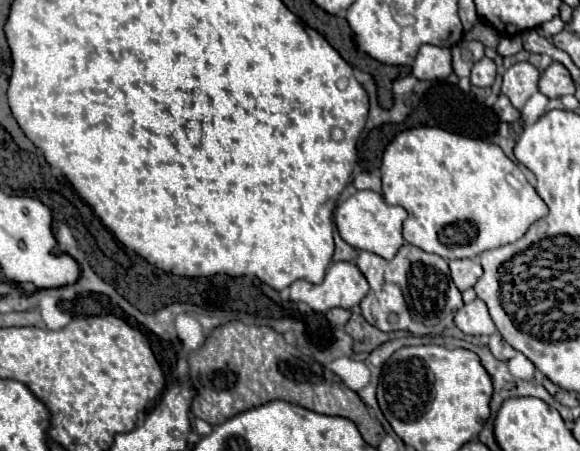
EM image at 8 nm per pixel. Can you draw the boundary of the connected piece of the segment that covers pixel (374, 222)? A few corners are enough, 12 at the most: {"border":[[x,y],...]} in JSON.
{"border":[[378,192],[340,202],[344,242],[382,258],[404,244],[406,210]]}

